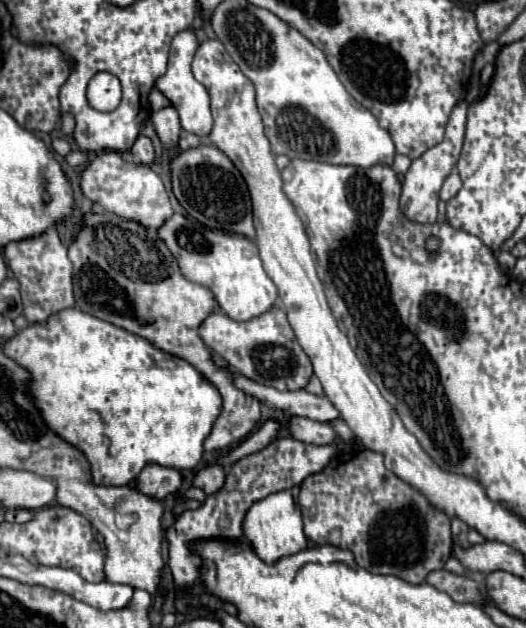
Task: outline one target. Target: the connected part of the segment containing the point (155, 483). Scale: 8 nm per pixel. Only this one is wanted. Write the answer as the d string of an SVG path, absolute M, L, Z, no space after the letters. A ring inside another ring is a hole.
M149 464L141 470L135 480L135 486L141 494L163 500L169 494L175 494L181 486L181 474L175 468L165 468L157 464Z

